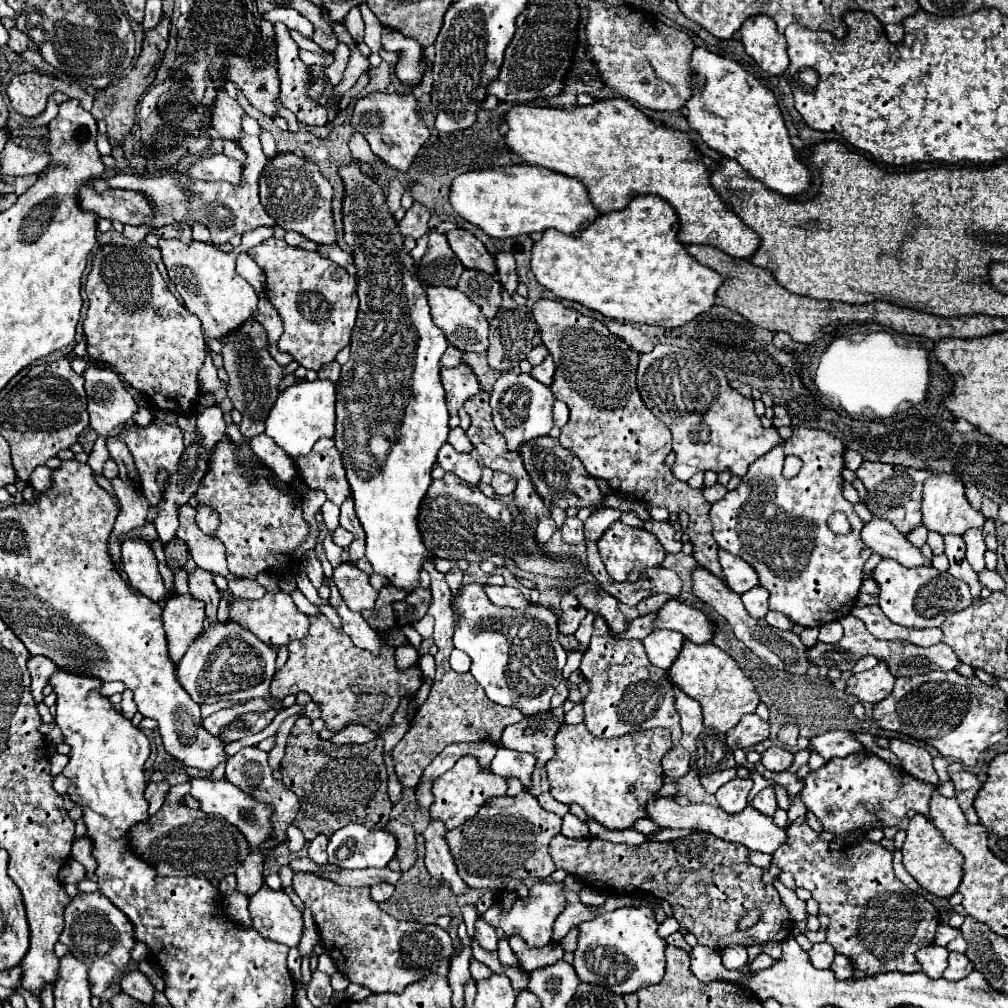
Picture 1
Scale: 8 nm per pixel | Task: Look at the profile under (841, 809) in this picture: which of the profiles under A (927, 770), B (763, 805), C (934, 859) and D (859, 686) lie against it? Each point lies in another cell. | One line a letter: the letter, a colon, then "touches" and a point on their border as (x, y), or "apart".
A: touches (915, 776)
B: apart
C: touches (923, 814)
D: apart

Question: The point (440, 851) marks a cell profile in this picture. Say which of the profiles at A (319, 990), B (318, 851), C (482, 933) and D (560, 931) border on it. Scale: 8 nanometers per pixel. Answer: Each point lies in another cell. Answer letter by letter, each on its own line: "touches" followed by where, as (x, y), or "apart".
A: apart
B: apart
C: apart
D: apart

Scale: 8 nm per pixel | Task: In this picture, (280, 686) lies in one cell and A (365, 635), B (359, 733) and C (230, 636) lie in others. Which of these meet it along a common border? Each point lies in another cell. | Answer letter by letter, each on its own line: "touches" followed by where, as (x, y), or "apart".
A: touches (359, 646)
B: touches (360, 725)
C: touches (270, 682)

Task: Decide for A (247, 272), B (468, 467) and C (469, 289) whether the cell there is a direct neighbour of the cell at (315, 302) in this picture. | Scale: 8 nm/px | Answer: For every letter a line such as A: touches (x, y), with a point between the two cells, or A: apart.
A: touches (261, 268)
B: apart
C: apart

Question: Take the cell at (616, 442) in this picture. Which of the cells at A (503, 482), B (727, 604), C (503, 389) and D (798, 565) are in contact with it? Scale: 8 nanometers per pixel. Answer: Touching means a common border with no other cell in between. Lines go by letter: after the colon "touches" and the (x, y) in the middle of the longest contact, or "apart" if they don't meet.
A: apart
B: touches (711, 573)
C: touches (552, 392)
D: touches (712, 527)

